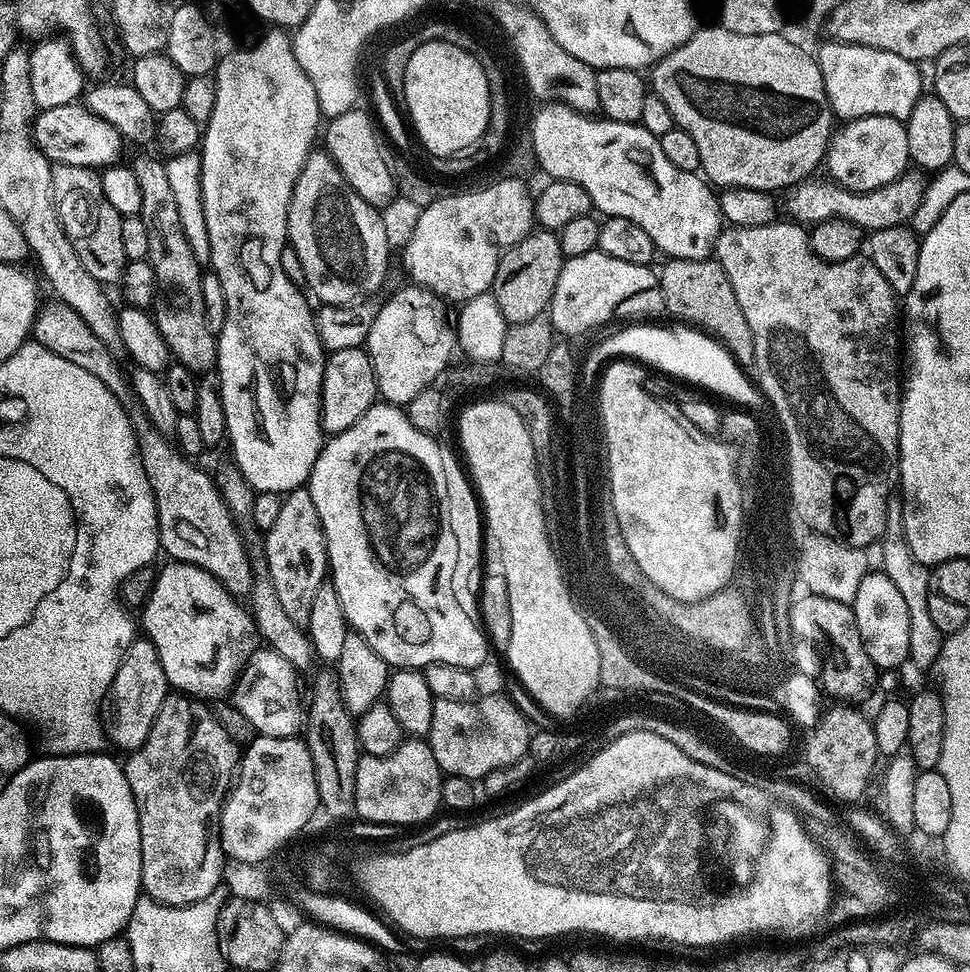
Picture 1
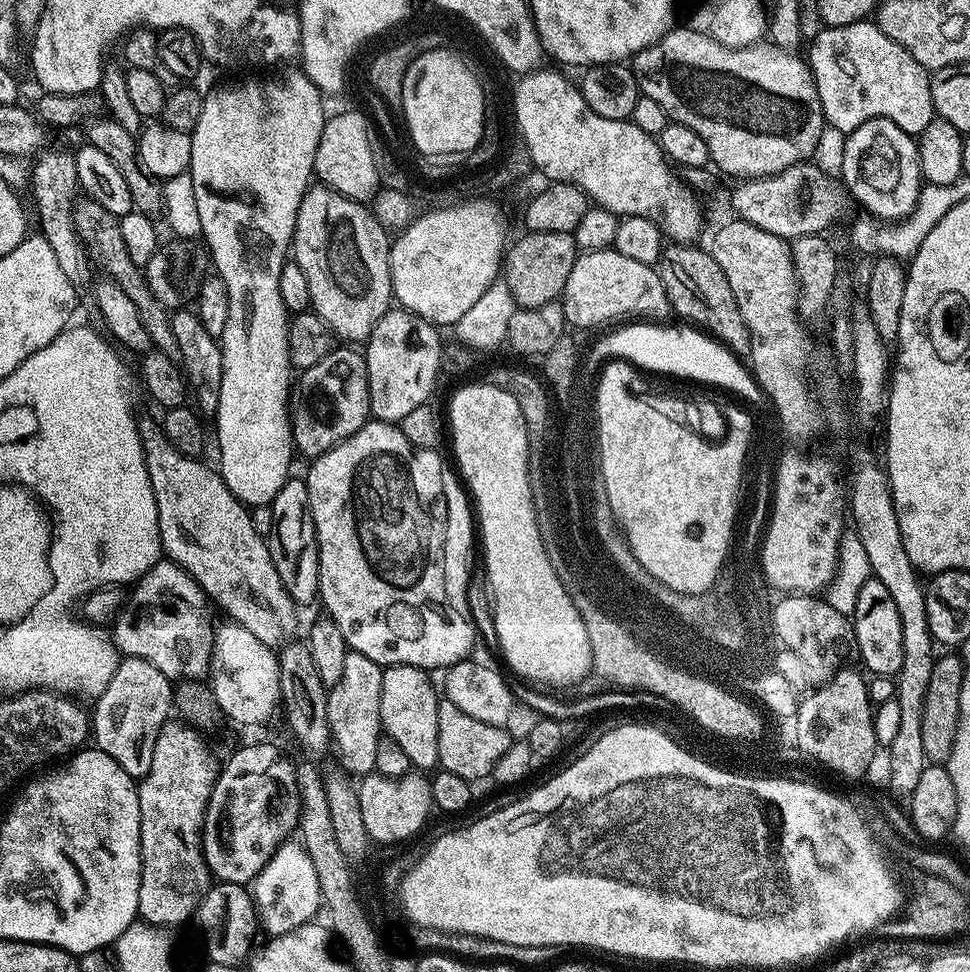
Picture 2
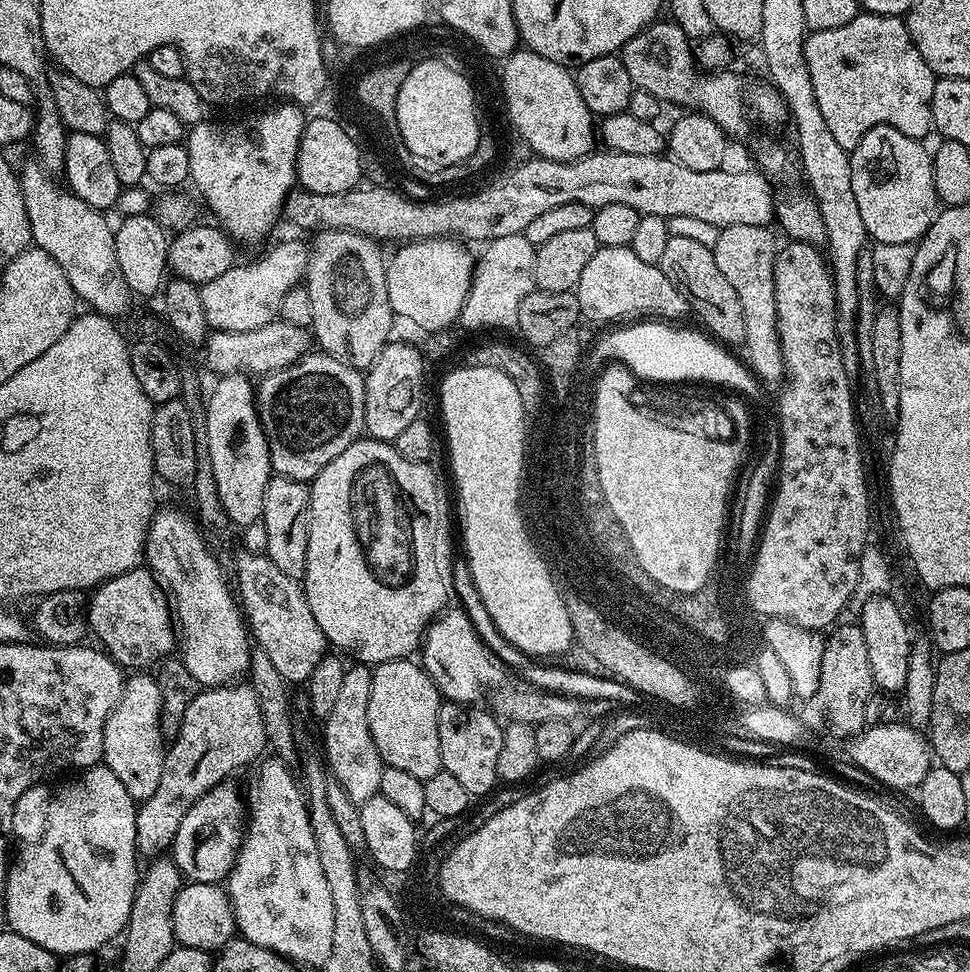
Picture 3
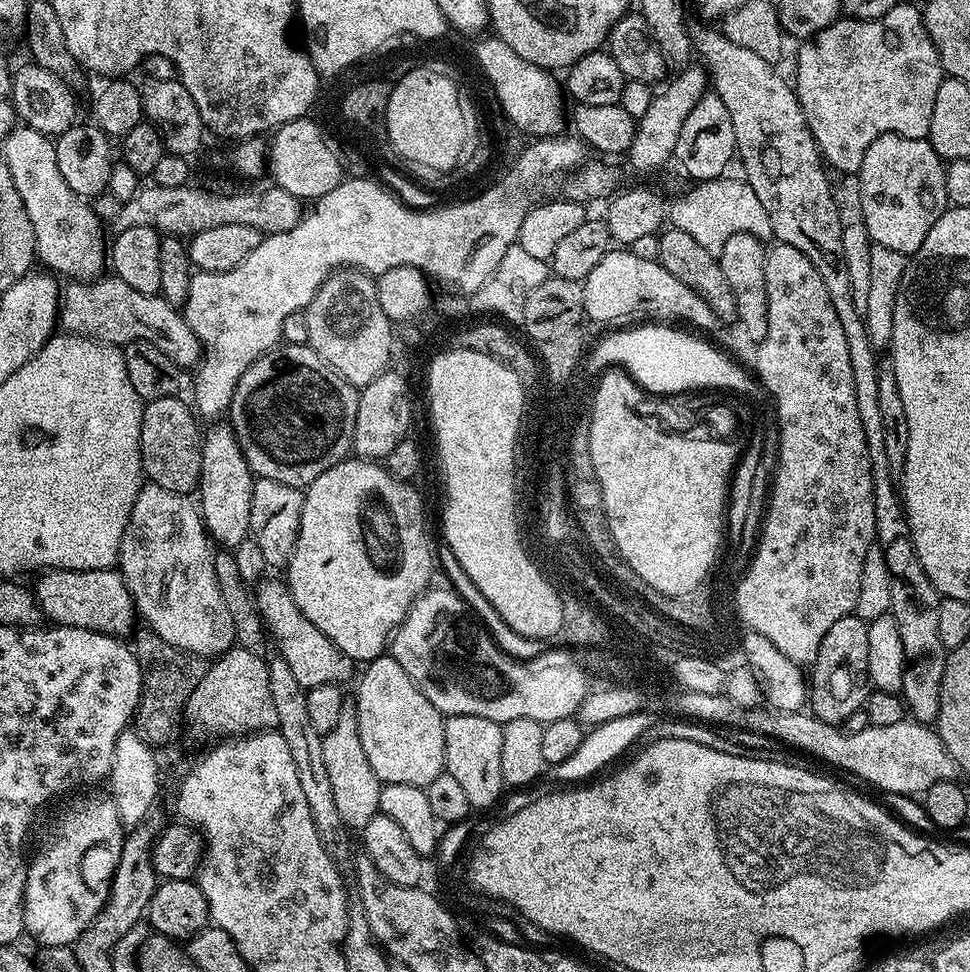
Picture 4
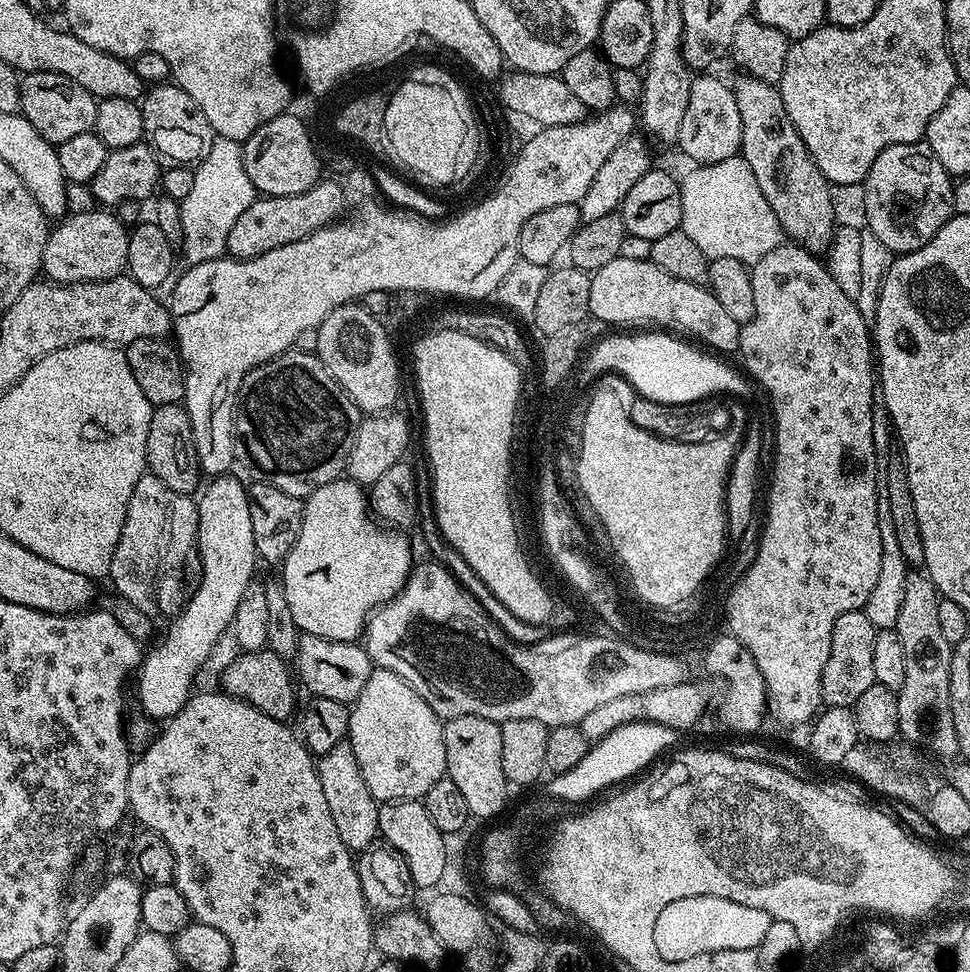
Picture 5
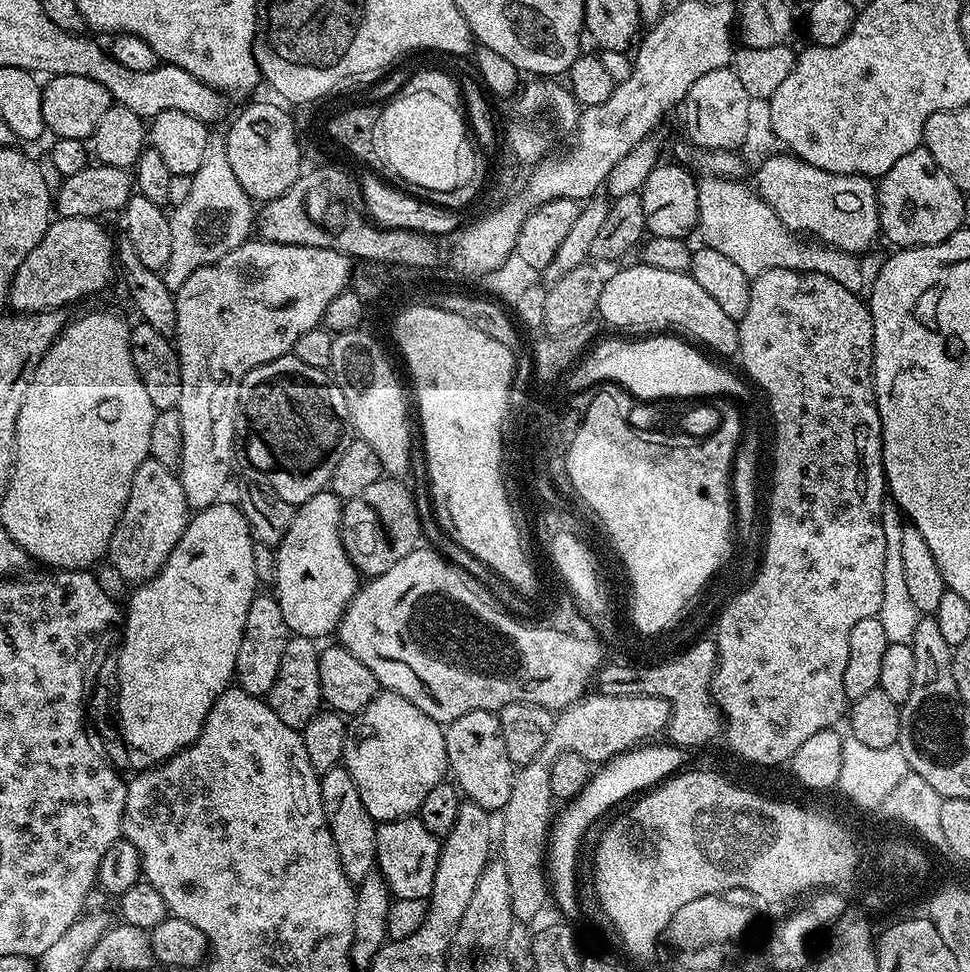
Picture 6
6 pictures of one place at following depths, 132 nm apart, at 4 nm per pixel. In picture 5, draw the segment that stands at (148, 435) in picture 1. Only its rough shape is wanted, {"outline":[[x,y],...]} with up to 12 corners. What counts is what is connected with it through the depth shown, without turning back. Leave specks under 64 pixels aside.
{"outline":[[301,635],[294,657],[312,696],[351,705],[373,667],[359,643]]}

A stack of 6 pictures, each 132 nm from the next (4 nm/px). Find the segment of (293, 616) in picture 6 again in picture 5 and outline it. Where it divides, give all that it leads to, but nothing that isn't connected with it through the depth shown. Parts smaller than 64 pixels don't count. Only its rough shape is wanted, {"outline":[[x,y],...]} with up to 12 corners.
{"outline":[[365,489],[306,497],[282,565],[301,633],[363,637],[412,575]]}

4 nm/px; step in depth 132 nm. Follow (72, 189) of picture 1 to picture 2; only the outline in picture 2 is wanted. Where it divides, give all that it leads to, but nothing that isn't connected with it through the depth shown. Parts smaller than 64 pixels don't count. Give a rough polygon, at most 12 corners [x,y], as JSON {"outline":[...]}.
{"outline":[[77,199],[76,234],[126,290],[152,348],[182,361],[169,309],[126,254],[117,216]]}

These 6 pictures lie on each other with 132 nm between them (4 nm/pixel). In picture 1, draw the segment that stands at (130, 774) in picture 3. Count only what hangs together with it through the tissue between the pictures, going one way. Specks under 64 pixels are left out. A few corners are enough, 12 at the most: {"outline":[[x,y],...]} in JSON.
{"outline":[[133,638],[100,707],[107,743],[137,752],[169,694],[158,650]]}

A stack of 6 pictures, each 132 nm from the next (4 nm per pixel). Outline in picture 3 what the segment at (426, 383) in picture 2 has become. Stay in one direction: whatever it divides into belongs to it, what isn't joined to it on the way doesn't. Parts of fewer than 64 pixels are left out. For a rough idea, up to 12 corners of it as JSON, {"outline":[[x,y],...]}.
{"outline":[[389,342],[364,376],[364,432],[395,442],[421,415],[425,357]]}

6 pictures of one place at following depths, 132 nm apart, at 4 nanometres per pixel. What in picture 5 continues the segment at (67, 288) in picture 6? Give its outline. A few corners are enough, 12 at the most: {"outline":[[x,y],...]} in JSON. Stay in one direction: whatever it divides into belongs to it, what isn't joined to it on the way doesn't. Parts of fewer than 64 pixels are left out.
{"outline":[[111,211],[65,215],[42,272],[77,284],[121,275],[129,229]]}

